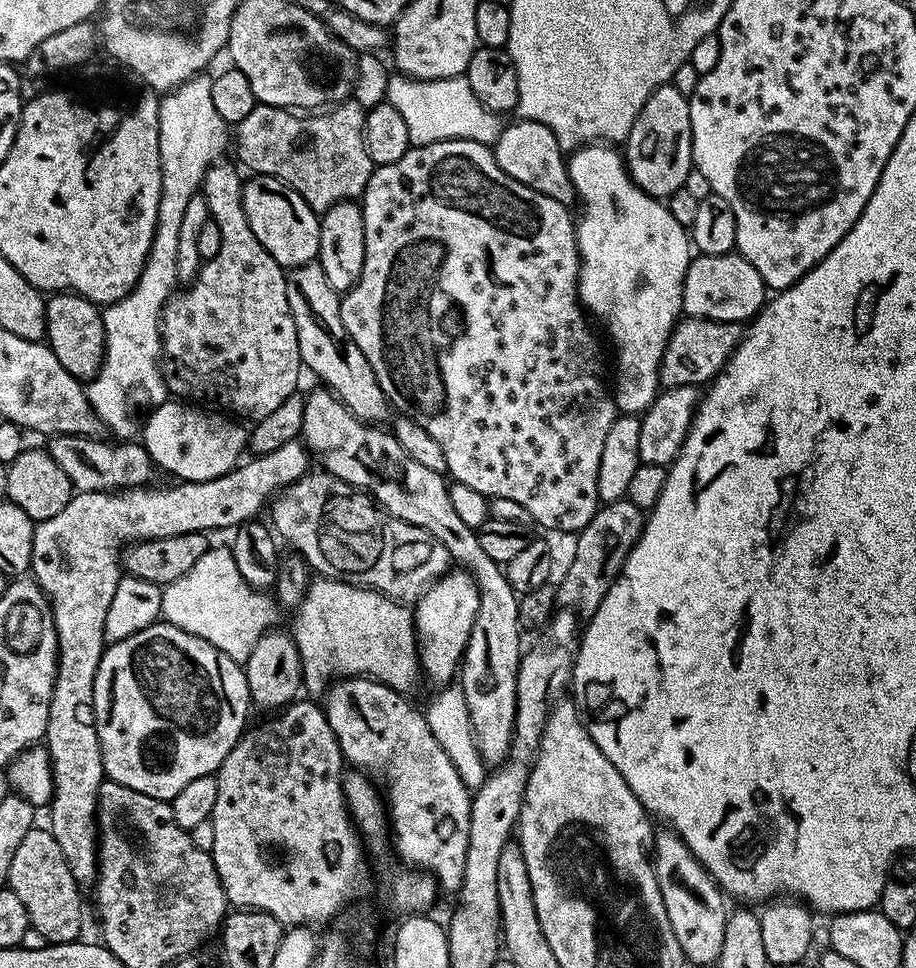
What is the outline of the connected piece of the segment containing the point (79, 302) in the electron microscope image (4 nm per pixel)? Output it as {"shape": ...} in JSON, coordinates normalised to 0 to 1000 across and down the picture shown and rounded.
{"shape":[[[58,303],[49,311],[49,348],[66,376],[88,395],[100,392],[112,376],[115,335],[110,319],[83,303]]]}

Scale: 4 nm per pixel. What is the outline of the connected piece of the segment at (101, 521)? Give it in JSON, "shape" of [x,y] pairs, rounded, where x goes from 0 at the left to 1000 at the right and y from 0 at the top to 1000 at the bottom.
{"shape":[[[326,454],[312,457],[312,461],[303,461],[303,465],[295,465],[295,469],[278,470],[274,474],[267,474],[252,488],[225,498],[192,498],[189,499],[189,504],[145,502],[126,508],[83,508],[66,530],[59,531],[59,535],[43,538],[36,548],[33,595],[48,611],[53,624],[57,625],[57,637],[61,644],[61,658],[66,668],[59,717],[55,721],[55,742],[47,763],[57,790],[55,858],[63,874],[68,874],[68,882],[72,886],[72,895],[76,895],[76,903],[81,903],[84,913],[88,915],[99,914],[109,896],[105,830],[109,813],[112,812],[116,803],[111,775],[105,757],[103,696],[107,692],[109,677],[114,675],[116,668],[114,660],[116,630],[120,630],[120,621],[124,618],[124,610],[129,610],[129,601],[133,594],[133,567],[154,558],[186,556],[204,550],[227,552],[230,551],[230,545],[257,548],[264,541],[278,538],[283,534],[279,532],[287,525],[289,528],[290,522],[298,513],[309,508],[321,497],[329,496],[338,487],[336,480],[338,468]]]}

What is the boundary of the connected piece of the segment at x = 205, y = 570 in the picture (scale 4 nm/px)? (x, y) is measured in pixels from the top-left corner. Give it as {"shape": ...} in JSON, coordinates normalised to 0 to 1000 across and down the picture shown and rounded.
{"shape":[[[228,565],[227,570],[194,601],[178,604],[177,636],[180,642],[242,671],[252,682],[265,687],[282,659],[298,648],[303,624],[291,611],[274,607],[260,593],[252,565]]]}

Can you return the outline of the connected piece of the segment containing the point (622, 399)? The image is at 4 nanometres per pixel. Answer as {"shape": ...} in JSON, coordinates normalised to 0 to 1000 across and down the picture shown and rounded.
{"shape":[[[659,147],[640,149],[619,162],[622,188],[633,211],[628,228],[633,259],[633,313],[647,327],[660,331],[659,339],[672,358],[672,397],[667,402],[674,423],[681,428],[702,428],[722,404],[721,375],[736,336],[743,330],[745,300],[753,272],[753,240],[731,221],[724,206],[705,200],[686,180],[682,162]]]}

